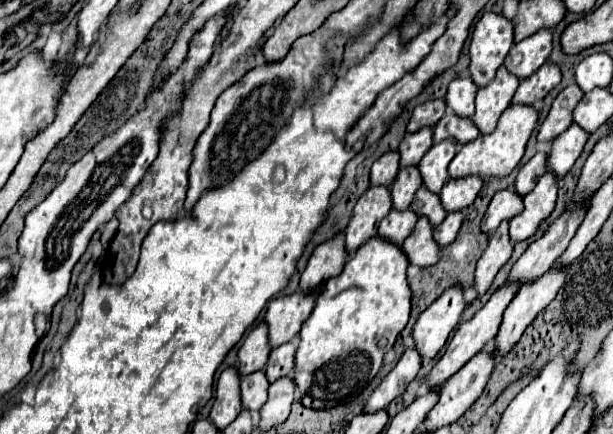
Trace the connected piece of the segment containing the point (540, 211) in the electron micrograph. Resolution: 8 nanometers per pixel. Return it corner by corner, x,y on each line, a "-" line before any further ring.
547,171
539,179
537,187
523,197
525,209
517,217
511,219
509,233
511,233
513,243
529,239
529,237
533,237
537,233
539,225
549,217
549,213
555,207
557,189
559,189
559,179
555,177
555,173

